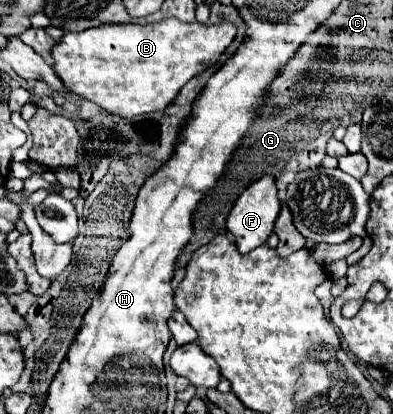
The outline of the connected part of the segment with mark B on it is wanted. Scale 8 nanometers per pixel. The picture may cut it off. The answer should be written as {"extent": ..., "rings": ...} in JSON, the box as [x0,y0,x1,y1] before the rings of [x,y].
{"extent":[52,19,236,117],"rings":[[[162,19],[150,25],[100,25],[86,29],[82,33],[66,33],[62,41],[52,49],[54,71],[62,79],[68,91],[104,107],[106,111],[120,117],[136,117],[152,111],[166,109],[176,101],[178,91],[196,75],[216,65],[220,55],[236,37],[236,27],[230,23],[204,25],[204,23],[184,23],[178,19]]]}

